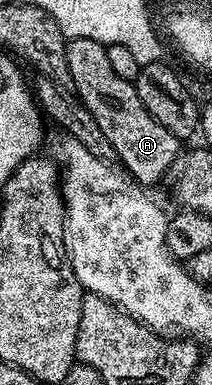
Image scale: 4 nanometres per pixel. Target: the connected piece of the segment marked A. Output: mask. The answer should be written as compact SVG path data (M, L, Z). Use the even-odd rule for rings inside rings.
M74 37L66 40L67 71L71 71L72 92L78 101L91 111L95 123L107 135L107 143L115 147L117 161L123 166L125 172L133 176L134 181L142 187L157 185L161 180L170 176L173 164L183 152L182 142L163 123L159 123L143 107L143 99L139 99L136 84L123 75L118 75L111 68L107 60L105 46L95 39L79 39Z

